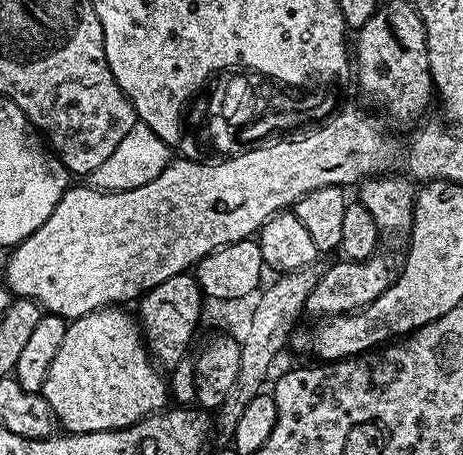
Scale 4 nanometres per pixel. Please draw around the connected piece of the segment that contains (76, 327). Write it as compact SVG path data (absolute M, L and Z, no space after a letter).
M122 306L97 308L96 311L67 323L64 342L60 342L60 350L56 358L52 358L52 366L48 366L48 378L44 378L41 390L55 421L61 427L63 424L66 427L63 429L67 433L107 432L127 428L140 422L145 416L151 416L154 412L163 411L167 407L167 377L156 367L137 319L131 313L129 316L126 310Z

